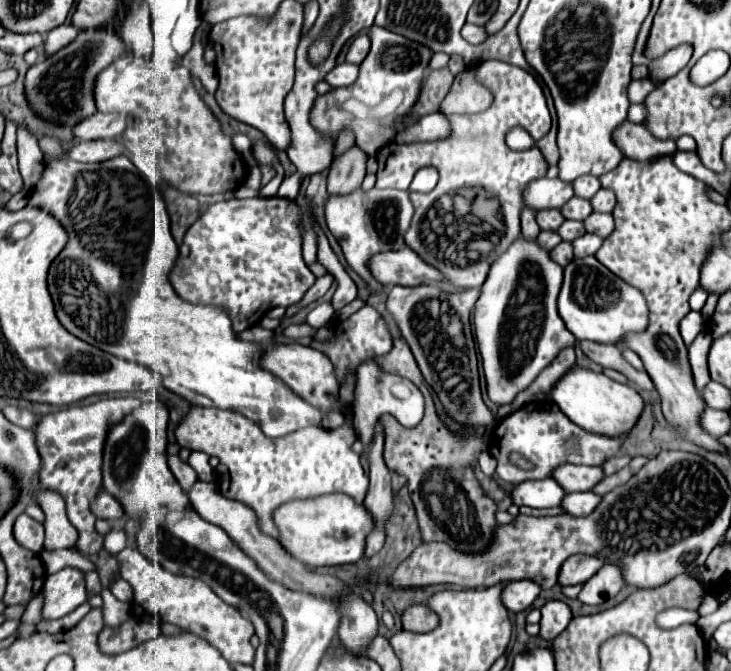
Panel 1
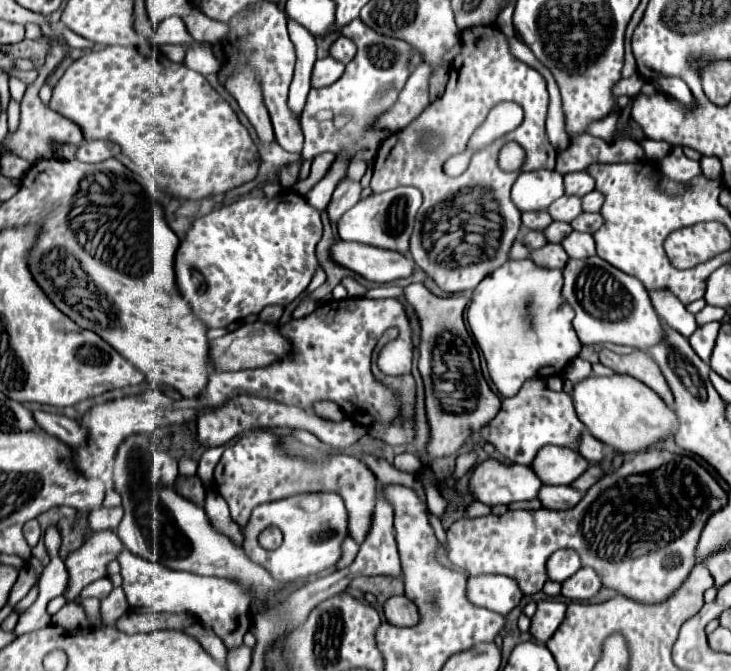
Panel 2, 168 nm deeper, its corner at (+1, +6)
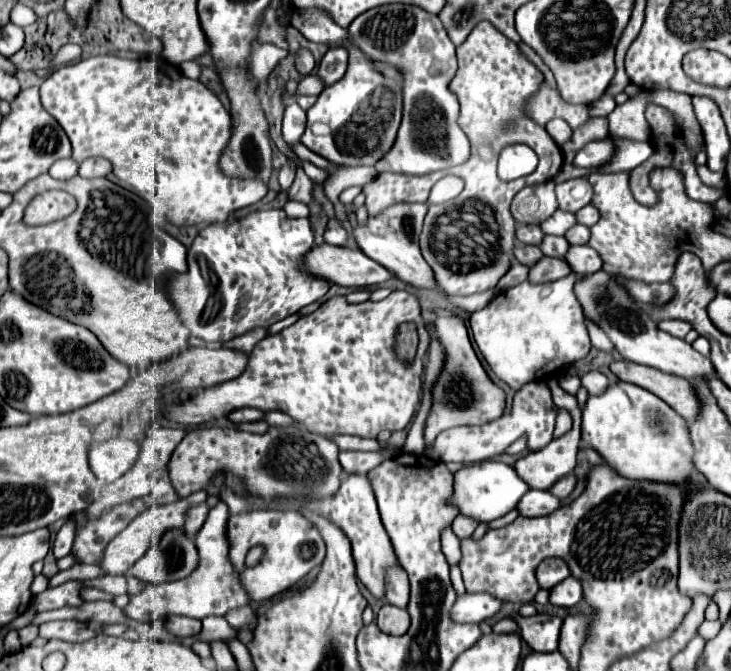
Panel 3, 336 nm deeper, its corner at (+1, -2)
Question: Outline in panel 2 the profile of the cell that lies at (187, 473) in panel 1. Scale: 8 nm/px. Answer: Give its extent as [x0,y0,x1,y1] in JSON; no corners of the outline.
[175,476,205,506]

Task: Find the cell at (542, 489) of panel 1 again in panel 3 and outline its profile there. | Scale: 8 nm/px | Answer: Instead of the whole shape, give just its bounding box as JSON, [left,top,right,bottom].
[455,460,529,522]

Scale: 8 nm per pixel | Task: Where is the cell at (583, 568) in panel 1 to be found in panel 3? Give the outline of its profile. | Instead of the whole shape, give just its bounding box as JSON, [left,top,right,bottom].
[537,558,571,590]

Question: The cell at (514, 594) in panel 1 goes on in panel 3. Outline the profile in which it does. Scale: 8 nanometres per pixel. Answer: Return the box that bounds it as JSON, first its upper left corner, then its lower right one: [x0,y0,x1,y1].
[453,592,505,622]

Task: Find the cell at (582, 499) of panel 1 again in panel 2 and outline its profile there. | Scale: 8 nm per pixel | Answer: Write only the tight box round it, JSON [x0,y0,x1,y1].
[537,486,581,510]

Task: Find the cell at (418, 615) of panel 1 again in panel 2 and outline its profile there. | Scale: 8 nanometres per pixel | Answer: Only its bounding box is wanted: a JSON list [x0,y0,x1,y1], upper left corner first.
[383,596,419,626]

